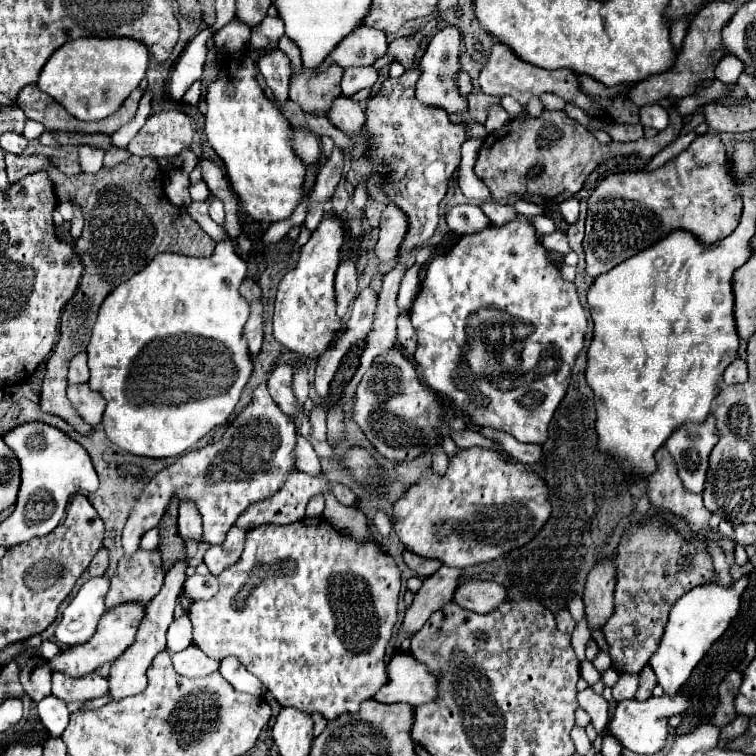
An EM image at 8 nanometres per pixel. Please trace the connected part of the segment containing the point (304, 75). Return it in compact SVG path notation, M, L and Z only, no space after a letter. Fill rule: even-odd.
M335 63L325 71L301 67L301 71L293 71L291 75L289 99L299 103L303 111L323 113L331 105L331 99L339 97L341 93L341 75L343 69L339 69Z

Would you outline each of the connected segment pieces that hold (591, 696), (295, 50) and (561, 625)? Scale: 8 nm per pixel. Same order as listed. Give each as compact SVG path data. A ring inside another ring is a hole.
M593 689L581 691L577 695L577 701L579 701L579 707L589 713L591 721L597 723L597 725L593 725L597 729L597 733L605 733L605 723L609 719L609 703L601 695L597 695Z
M283 35L279 39L279 49L285 51L289 57L295 57L295 61L301 61L301 55L299 55L299 47L295 47L295 41L287 39L287 35Z
M559 611L559 615L557 615L555 619L557 619L557 629L559 629L561 633L567 633L567 635L573 633L575 621L571 619L571 613L569 613L569 611Z

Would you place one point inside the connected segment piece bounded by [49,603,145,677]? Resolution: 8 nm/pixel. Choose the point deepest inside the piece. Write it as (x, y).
(116, 631)

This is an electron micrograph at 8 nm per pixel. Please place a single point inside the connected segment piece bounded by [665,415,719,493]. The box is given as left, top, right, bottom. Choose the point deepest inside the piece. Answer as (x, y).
(691, 446)

